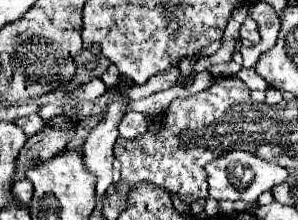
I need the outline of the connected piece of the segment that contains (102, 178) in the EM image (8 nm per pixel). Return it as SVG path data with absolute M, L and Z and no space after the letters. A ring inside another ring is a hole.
M118 81L118 85L116 85L118 91L114 93L114 101L108 103L102 121L90 131L86 145L82 147L84 163L86 163L88 171L92 171L97 177L95 192L98 197L104 197L106 189L112 183L112 161L114 161L112 149L114 149L116 137L118 137L118 125L130 105L128 95L124 93L124 89L128 89L128 87L134 87L134 83Z

